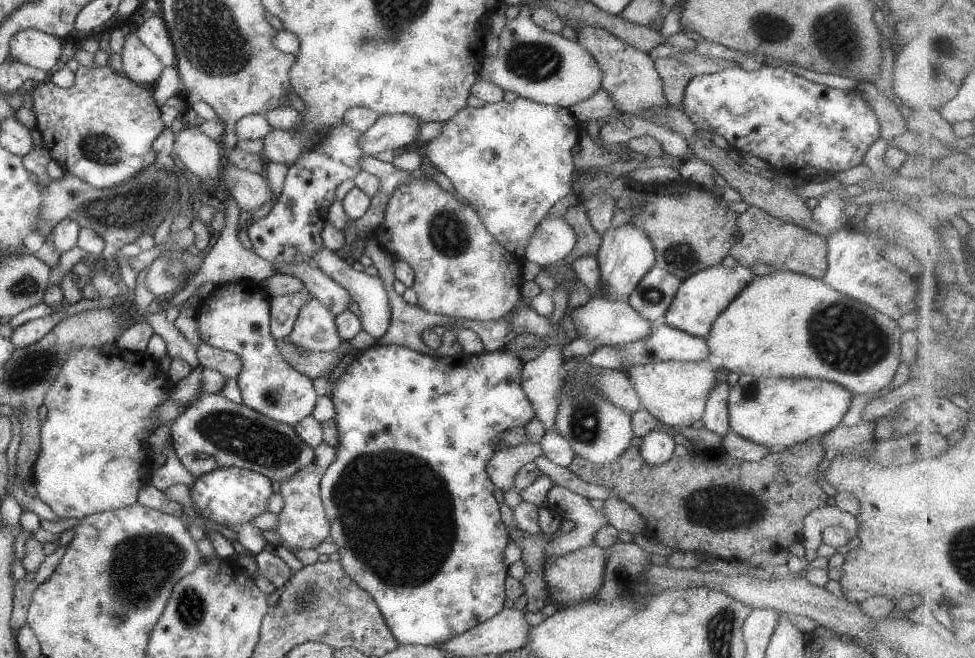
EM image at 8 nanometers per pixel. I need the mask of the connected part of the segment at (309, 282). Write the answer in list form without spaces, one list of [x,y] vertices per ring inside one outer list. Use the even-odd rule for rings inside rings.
[[[306,262],[301,264],[273,264],[279,273],[298,277],[305,287],[308,287],[310,295],[317,298],[333,316],[340,314],[347,308],[349,295],[333,280],[330,280],[318,268],[311,268]]]

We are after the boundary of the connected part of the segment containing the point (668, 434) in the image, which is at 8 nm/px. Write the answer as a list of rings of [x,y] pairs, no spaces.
[[[659,425],[659,428],[653,428],[641,438],[641,445],[638,447],[639,456],[652,466],[661,466],[673,457],[675,443],[673,441],[672,430],[665,425]]]

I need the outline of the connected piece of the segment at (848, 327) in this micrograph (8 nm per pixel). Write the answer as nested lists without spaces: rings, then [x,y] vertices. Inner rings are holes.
[[[775,271],[753,278],[713,320],[703,340],[709,353],[720,358],[722,368],[733,377],[817,378],[835,382],[855,396],[877,393],[895,378],[900,358],[899,338],[904,326],[857,300],[833,292],[821,279]]]

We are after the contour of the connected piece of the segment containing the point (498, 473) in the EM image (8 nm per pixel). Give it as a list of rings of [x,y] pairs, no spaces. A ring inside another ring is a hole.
[[[517,444],[516,446],[501,446],[495,448],[493,456],[485,462],[485,472],[489,481],[500,491],[513,489],[513,476],[515,472],[535,458],[541,456],[539,444]]]

